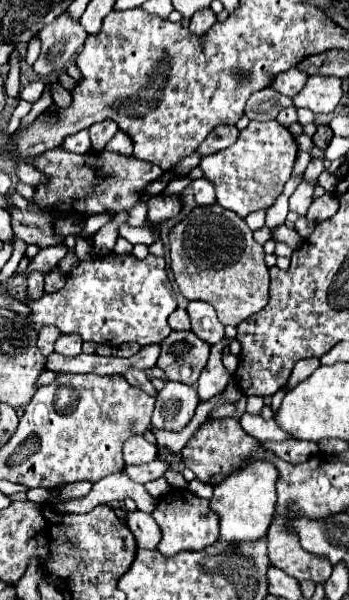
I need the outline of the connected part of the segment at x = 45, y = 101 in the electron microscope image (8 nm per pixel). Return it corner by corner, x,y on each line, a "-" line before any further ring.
46,85
41,98
32,105
31,111
22,119
18,131
26,129
28,125
31,125
35,121
36,117
48,109
52,103
53,100
50,93
50,85

